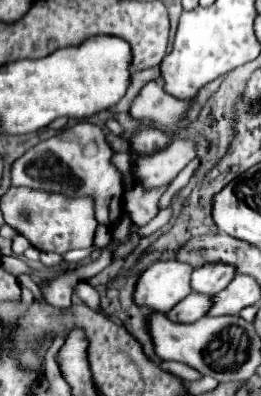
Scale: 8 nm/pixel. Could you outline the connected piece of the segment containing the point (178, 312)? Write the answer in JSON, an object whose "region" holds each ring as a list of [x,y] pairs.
{"region":[[[192,292],[186,300],[182,300],[182,304],[178,304],[178,308],[172,308],[168,316],[170,320],[178,320],[178,322],[196,322],[210,312],[212,302],[214,302],[212,296]]]}

